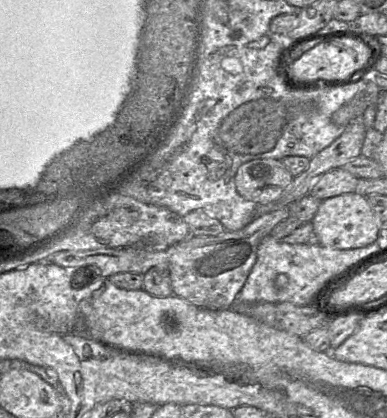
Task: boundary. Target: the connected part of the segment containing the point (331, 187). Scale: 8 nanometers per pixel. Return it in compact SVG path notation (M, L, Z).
M335 168L325 173L309 194L320 200L355 191L358 178L343 168Z

